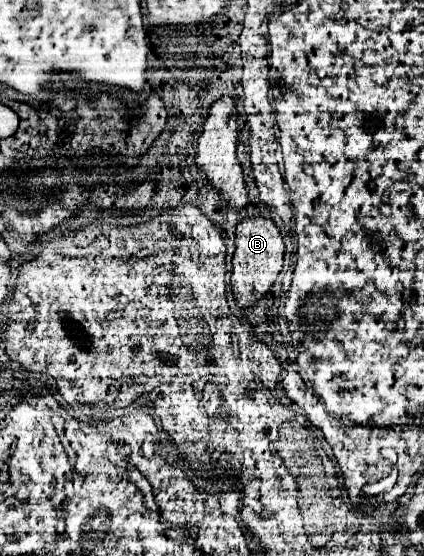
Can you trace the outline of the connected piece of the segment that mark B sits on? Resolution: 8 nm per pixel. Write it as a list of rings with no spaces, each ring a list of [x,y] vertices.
[[[247,216],[237,224],[237,248],[233,254],[233,274],[231,286],[237,298],[237,306],[245,308],[255,304],[263,294],[267,294],[283,266],[283,236],[271,218]]]

